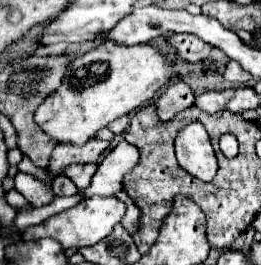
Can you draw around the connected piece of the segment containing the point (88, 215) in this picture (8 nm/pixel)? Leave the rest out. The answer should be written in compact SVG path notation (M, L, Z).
M90 197L90 199L82 199L76 207L70 207L66 211L60 211L52 217L48 217L44 223L30 227L24 231L24 239L42 239L42 237L52 237L56 239L64 249L68 247L88 247L94 245L98 241L102 241L104 237L108 237L114 231L114 225L118 225L122 221L126 213L126 203L120 201L118 197Z

